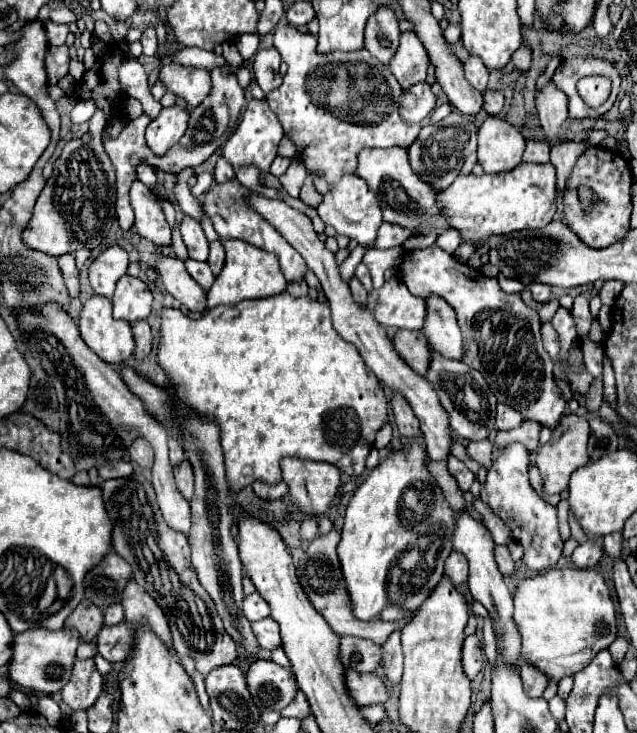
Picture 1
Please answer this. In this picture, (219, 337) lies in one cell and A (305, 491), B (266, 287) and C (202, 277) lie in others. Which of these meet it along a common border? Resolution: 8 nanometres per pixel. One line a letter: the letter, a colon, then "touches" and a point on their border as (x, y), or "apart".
A: touches (306, 461)
B: touches (245, 299)
C: apart

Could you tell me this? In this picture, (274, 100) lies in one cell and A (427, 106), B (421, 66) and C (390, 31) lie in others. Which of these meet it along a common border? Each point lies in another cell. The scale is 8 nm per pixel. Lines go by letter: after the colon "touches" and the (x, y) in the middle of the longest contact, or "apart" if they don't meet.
A: touches (399, 114)
B: touches (395, 77)
C: touches (375, 57)

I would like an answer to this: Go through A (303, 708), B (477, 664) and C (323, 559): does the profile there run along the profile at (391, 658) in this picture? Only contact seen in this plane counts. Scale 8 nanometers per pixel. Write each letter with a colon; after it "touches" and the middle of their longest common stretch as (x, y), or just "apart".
A: apart
B: apart
C: touches (389, 634)

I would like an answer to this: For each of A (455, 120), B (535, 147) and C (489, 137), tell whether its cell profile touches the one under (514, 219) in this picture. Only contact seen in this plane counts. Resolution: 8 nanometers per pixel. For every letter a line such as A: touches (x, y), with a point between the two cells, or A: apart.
A: touches (451, 182)
B: touches (535, 163)
C: touches (503, 171)

